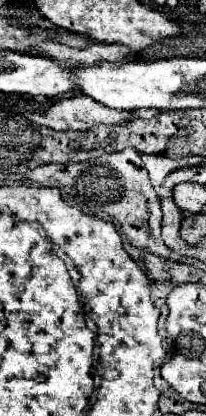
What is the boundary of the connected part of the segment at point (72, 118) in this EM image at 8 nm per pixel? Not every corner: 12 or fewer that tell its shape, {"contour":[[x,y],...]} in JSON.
{"contour":[[75,95],[27,119],[49,129],[123,125],[131,111],[115,111]]}

